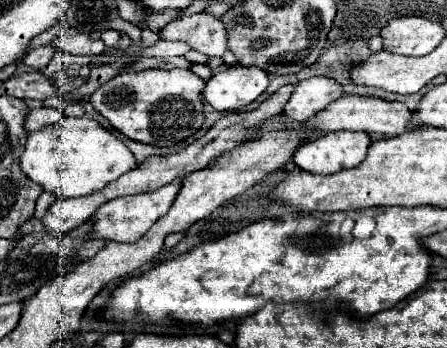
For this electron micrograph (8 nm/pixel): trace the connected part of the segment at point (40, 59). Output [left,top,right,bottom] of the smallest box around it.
[23,44,59,70]

